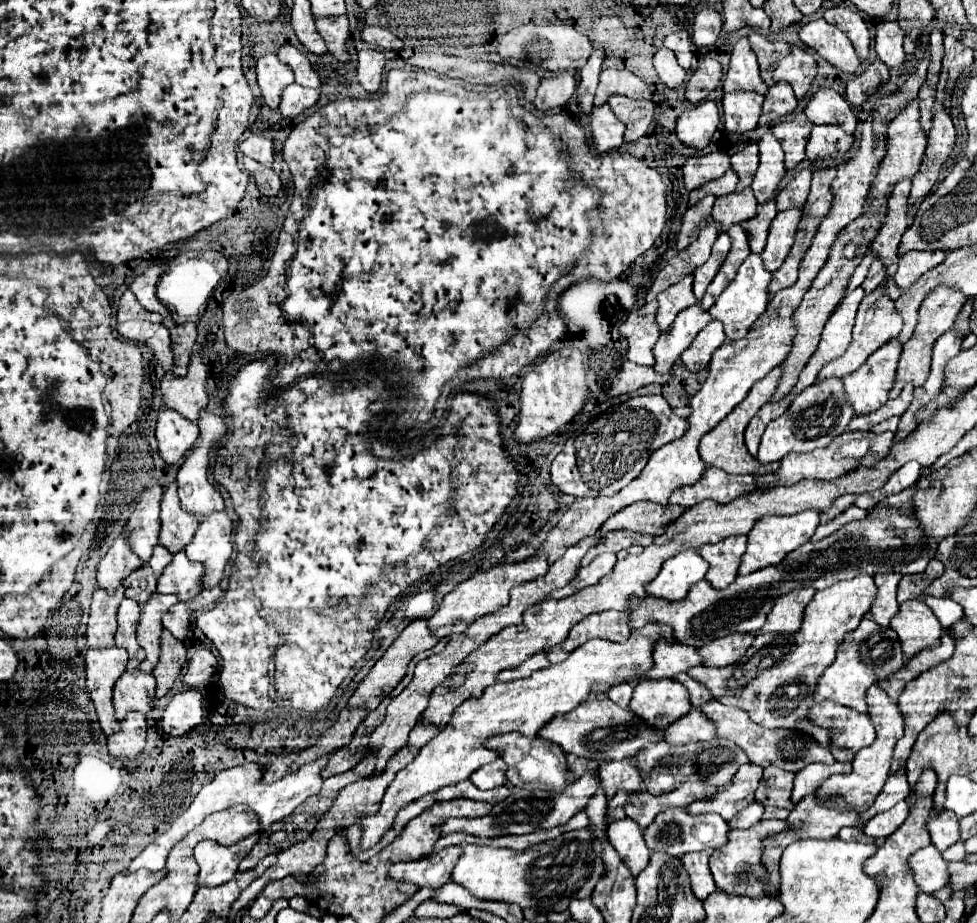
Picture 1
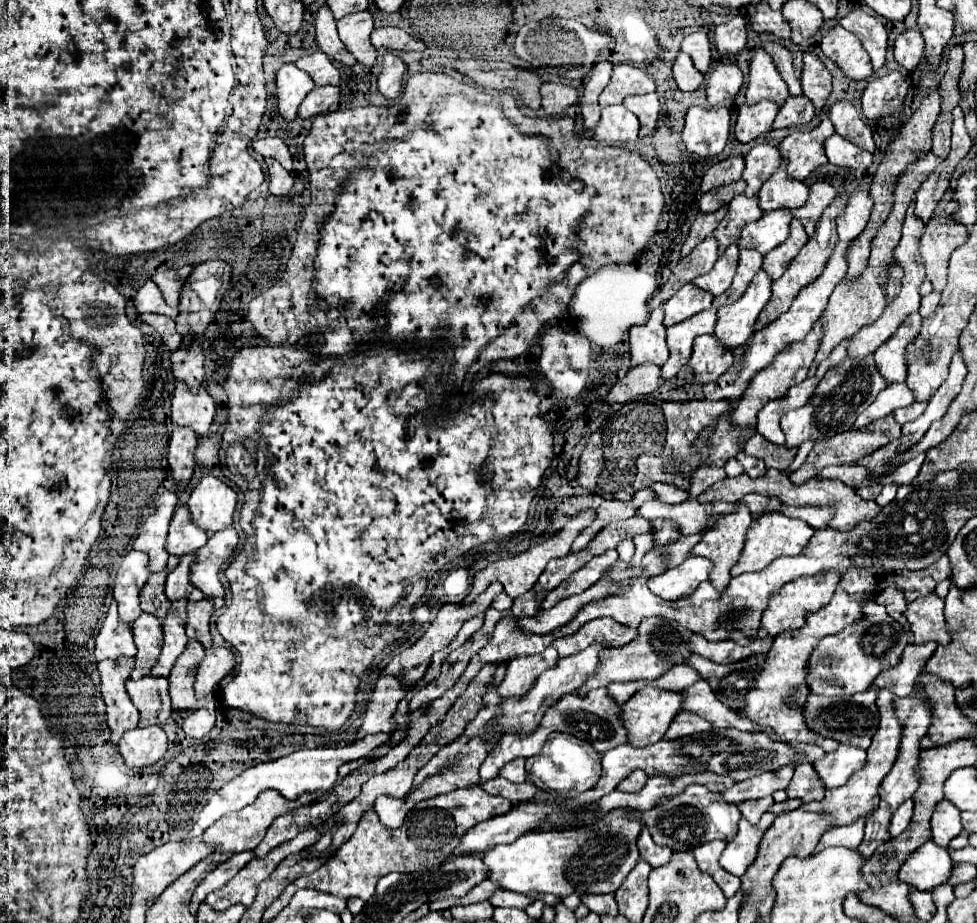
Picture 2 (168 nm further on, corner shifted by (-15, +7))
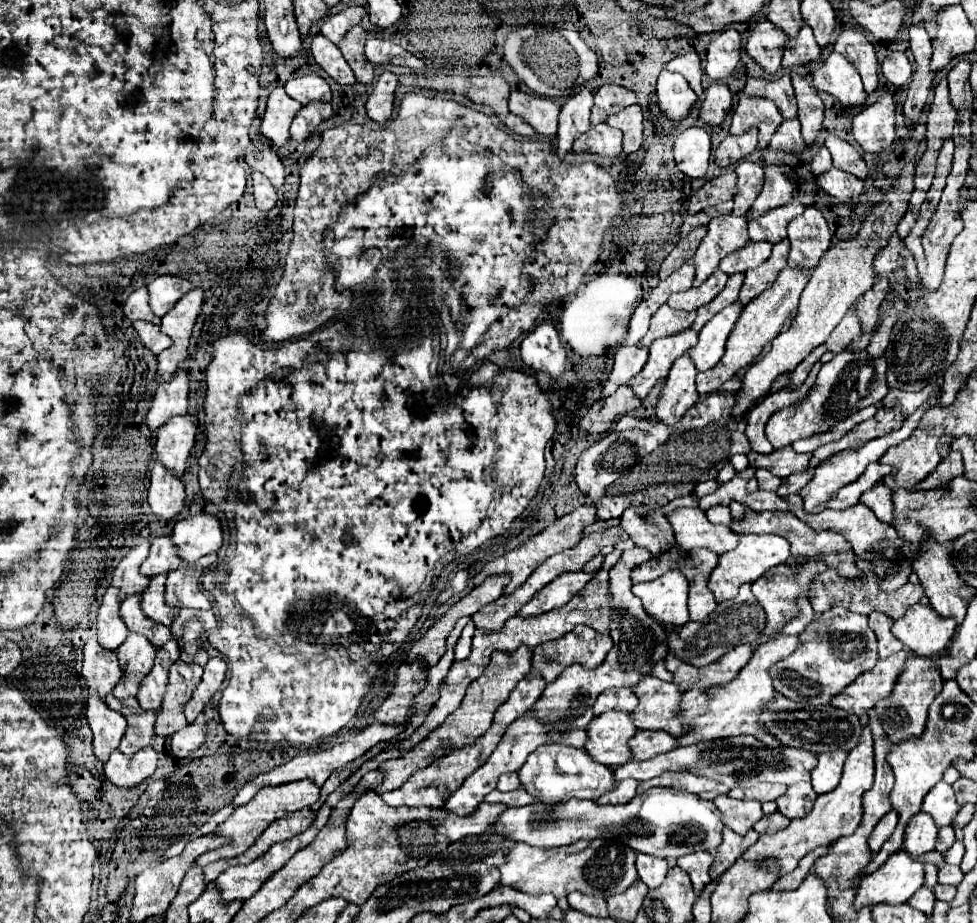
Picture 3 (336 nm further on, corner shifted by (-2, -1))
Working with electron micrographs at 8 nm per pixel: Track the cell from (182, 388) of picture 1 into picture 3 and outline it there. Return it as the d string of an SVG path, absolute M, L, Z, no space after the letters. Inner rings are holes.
M191 415L173 417L157 429L155 455L167 467L167 471L173 471L173 475L183 477L193 443L195 425L191 421Z

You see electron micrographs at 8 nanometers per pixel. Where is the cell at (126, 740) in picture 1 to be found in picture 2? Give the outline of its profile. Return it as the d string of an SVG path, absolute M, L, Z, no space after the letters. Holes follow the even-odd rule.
M150 725L144 729L126 731L118 743L120 753L128 767L146 767L164 757L168 739L162 727Z

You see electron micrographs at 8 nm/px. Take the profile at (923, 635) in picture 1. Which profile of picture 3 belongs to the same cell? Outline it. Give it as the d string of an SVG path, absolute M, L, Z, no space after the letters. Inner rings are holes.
M915 603L901 619L895 621L893 635L915 655L933 657L947 649L955 629L957 623L953 619L939 619L933 607Z

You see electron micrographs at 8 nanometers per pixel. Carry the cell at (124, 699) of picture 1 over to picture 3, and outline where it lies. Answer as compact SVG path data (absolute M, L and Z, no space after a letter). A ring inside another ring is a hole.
M109 693L105 697L105 703L107 703L107 707L123 713L127 719L127 731L125 731L125 735L121 739L121 747L119 747L119 751L123 751L123 755L133 755L135 751L139 751L151 743L151 737L155 735L153 733L155 717L157 717L155 711L143 711L139 707L137 699L119 701L119 699L115 699L113 693Z

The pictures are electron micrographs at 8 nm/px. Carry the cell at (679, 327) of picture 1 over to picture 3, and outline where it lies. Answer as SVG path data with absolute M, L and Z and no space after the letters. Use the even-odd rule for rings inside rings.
M693 329L681 331L671 337L655 339L649 347L649 361L645 363L645 369L627 383L639 399L645 399L647 393L653 389L653 385L659 379L665 379L671 365L679 355L685 355L693 345L697 343L697 333Z

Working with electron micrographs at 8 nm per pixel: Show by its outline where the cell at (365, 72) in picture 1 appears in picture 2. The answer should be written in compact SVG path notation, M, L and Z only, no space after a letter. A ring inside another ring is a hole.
M386 51L382 57L382 73L378 75L378 89L384 97L394 99L400 93L402 77L404 77L406 65L400 57L396 57L392 51Z

